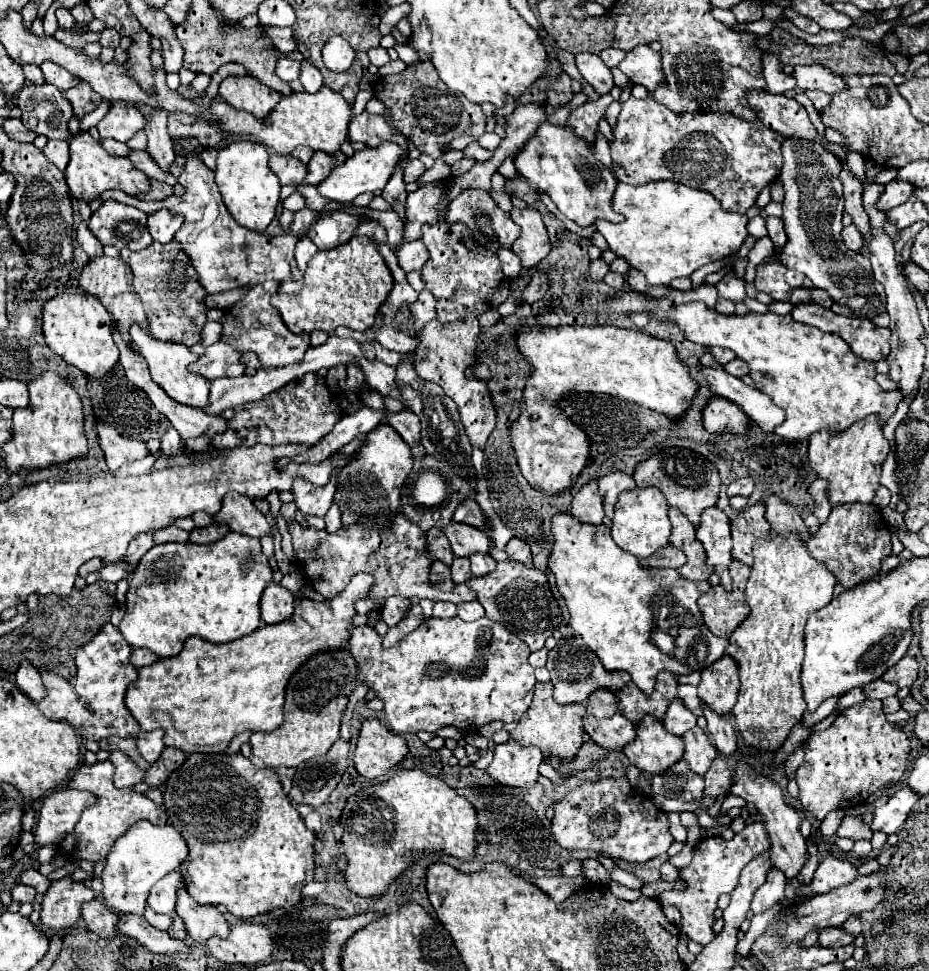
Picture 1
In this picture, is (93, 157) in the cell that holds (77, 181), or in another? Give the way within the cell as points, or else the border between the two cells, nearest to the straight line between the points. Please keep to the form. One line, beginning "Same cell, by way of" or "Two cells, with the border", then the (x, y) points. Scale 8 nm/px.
Same cell, by way of (77, 180)

